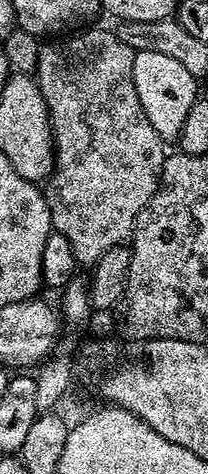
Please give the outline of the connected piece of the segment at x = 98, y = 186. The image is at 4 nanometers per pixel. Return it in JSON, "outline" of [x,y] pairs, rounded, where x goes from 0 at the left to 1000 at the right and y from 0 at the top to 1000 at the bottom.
{"outline":[[[409,59],[385,68],[337,70],[327,76],[279,78],[269,84],[202,86],[178,99],[178,143],[168,150],[188,194],[207,194],[207,211],[226,219],[236,259],[255,272],[255,312],[264,319],[255,365],[236,369],[207,392],[216,428],[245,447],[260,487],[313,500],[351,542],[394,563],[413,561],[413,565],[466,555],[495,540],[495,532],[534,532],[534,523],[625,508],[673,443],[707,432],[736,409],[755,407],[774,352],[788,350],[803,331],[798,302],[755,285],[745,270],[726,270],[726,253],[707,253],[707,236],[688,236],[688,219],[668,219],[668,194],[649,194],[649,160],[639,158],[649,108],[611,101],[611,93],[591,93],[591,84],[572,84],[538,61],[428,61]]]}

